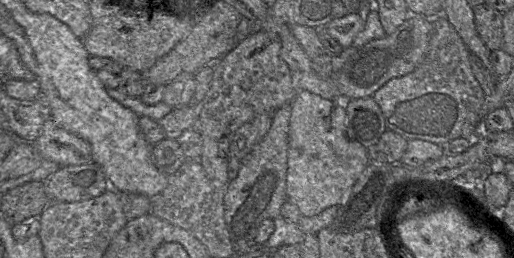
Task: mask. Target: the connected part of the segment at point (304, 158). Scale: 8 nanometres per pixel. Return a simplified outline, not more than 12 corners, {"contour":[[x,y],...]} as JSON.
{"contour":[[345,100],[288,103],[286,195],[302,216],[340,205],[370,163]]}

